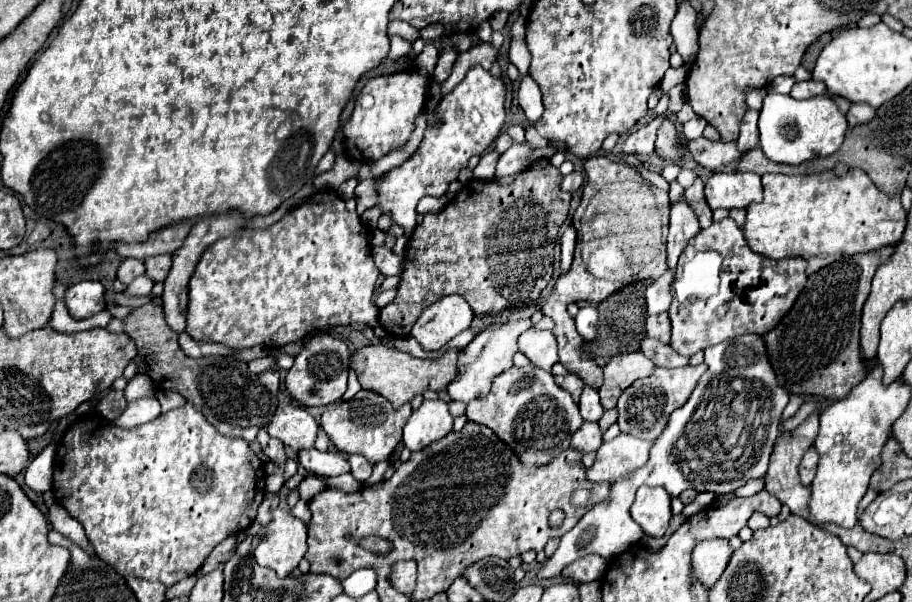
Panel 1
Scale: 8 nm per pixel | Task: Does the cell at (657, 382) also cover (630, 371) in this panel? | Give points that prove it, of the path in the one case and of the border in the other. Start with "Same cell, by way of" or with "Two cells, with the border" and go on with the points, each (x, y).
Two cells, with the border (616, 408), (622, 391), (630, 387), (634, 381), (645, 379), (647, 376), (652, 375), (655, 366)

